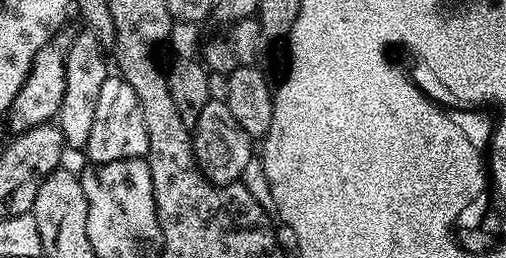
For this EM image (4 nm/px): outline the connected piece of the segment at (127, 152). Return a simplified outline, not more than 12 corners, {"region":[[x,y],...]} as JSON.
{"region":[[102,82],[86,155],[93,165],[147,157],[138,94]]}

